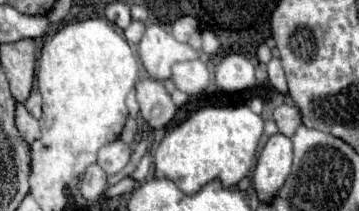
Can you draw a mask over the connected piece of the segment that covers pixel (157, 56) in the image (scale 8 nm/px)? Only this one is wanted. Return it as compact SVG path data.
M150 25L138 45L138 55L150 73L152 79L166 81L170 79L170 71L174 63L188 61L198 57L194 49L190 49L186 43L176 41L170 33L166 33L158 25Z

